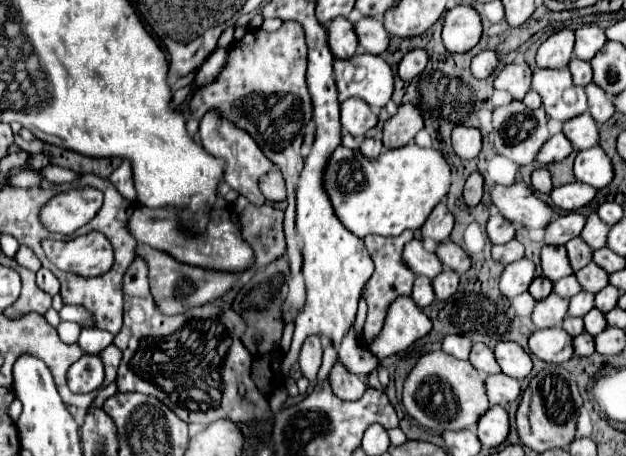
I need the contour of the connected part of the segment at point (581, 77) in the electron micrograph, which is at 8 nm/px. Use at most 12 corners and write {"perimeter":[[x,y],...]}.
{"perimeter":[[571,59],[573,81],[581,87],[593,81],[591,63]]}

